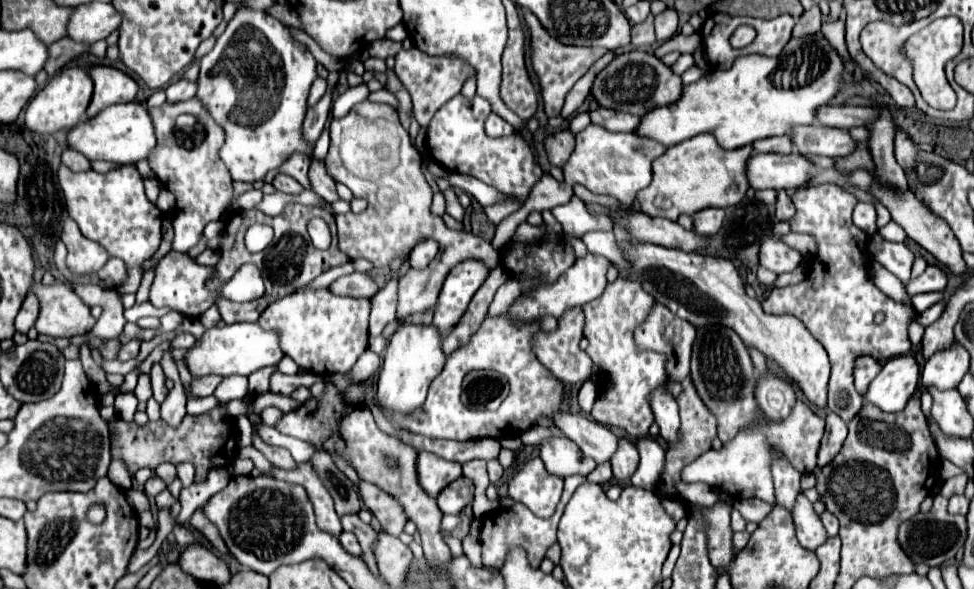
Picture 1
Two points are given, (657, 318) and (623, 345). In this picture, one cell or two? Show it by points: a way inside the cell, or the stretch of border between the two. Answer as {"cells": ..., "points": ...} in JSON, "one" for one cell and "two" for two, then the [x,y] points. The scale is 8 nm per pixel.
{"cells":"two","points":[[656,303],[648,311],[646,320],[639,327],[635,328],[634,341],[638,351],[653,351],[664,356],[665,382]]}

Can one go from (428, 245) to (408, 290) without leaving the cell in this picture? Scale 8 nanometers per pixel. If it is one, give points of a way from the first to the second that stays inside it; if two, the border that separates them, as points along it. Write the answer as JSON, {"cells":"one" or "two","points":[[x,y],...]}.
{"cells":"two","points":[[407,266],[416,269],[426,268],[435,259],[435,256],[437,256],[440,249]]}

